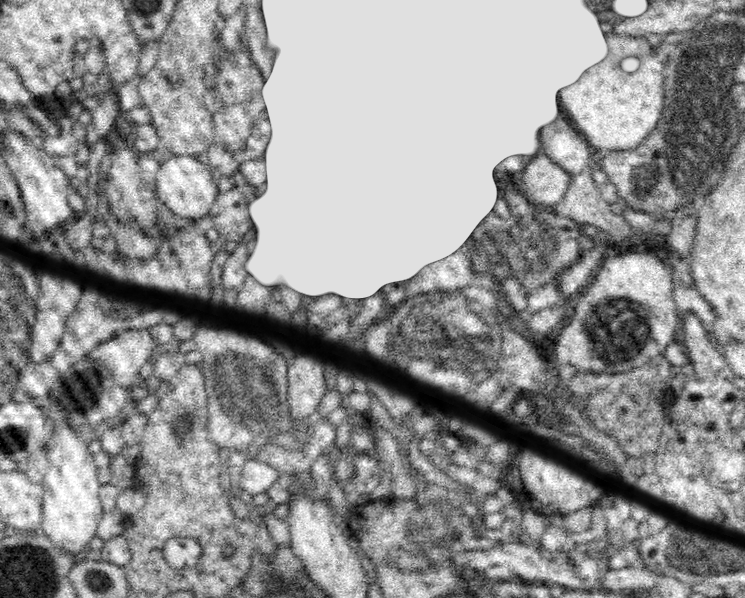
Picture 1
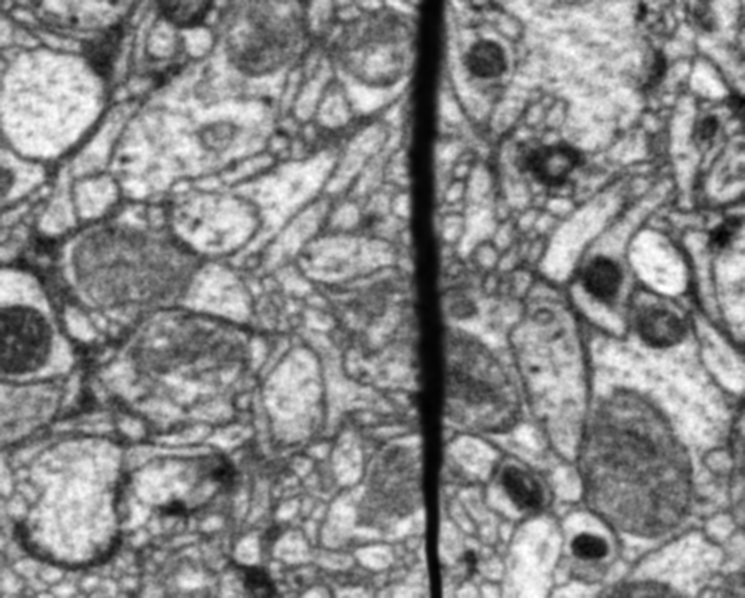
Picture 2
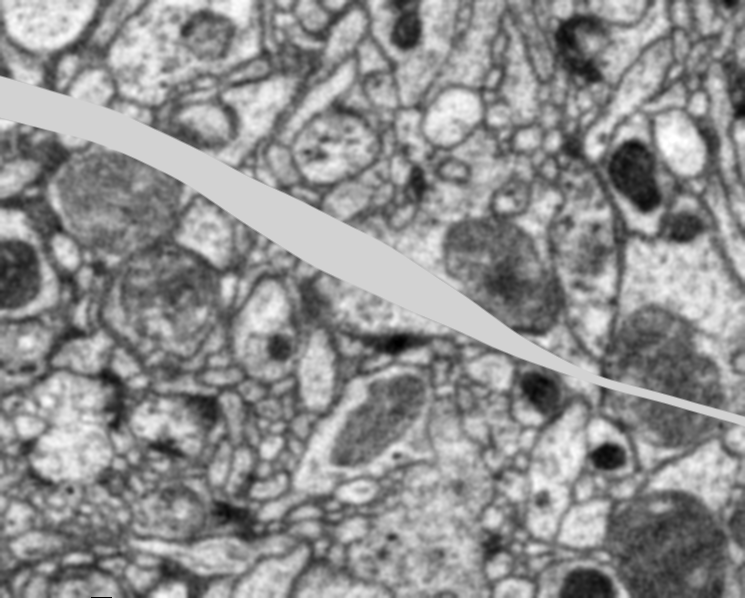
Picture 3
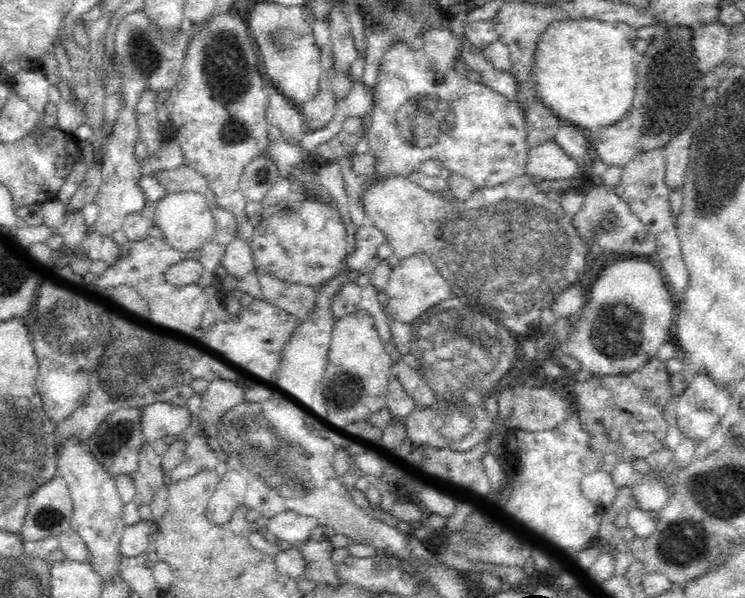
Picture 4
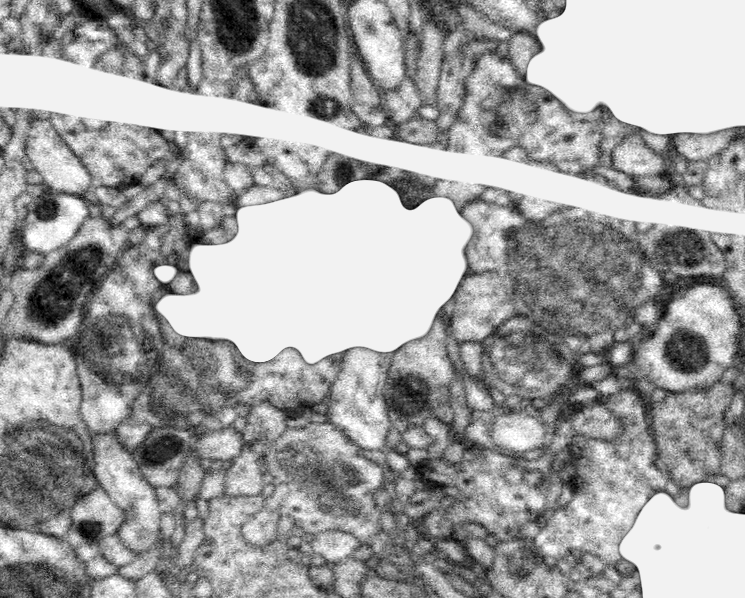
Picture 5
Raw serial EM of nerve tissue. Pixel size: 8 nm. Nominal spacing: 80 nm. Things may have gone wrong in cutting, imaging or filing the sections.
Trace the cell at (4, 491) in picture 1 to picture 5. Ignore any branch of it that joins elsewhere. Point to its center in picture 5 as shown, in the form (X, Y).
(114, 597)

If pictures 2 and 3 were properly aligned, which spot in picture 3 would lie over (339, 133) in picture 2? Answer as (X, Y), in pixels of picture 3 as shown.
(318, 29)

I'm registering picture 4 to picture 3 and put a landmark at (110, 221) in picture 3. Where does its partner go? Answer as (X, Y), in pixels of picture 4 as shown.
(516, 274)

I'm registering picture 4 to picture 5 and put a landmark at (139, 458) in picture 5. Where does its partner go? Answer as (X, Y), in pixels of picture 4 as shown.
(96, 438)

